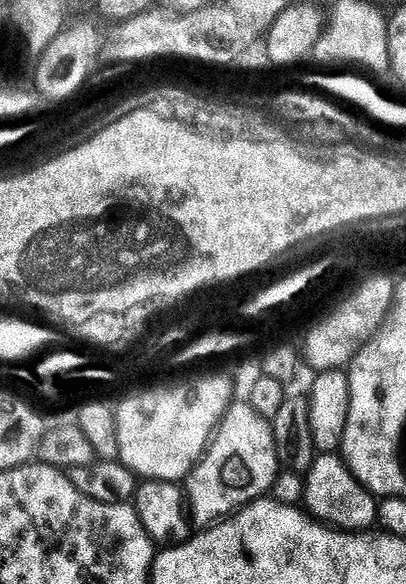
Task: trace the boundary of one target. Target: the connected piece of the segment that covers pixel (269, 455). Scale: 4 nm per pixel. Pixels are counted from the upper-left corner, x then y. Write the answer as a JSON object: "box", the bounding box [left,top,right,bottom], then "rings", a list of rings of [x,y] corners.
{"box":[186,402,281,526],"rings":[[[247,402],[233,403],[228,413],[220,420],[220,425],[217,426],[208,447],[205,448],[204,455],[186,477],[186,504],[190,509],[191,519],[197,525],[200,523],[200,526],[211,526],[233,515],[244,505],[267,497],[273,491],[276,478],[281,471],[280,452],[276,448],[272,420],[258,414],[258,410],[254,410]]]}

